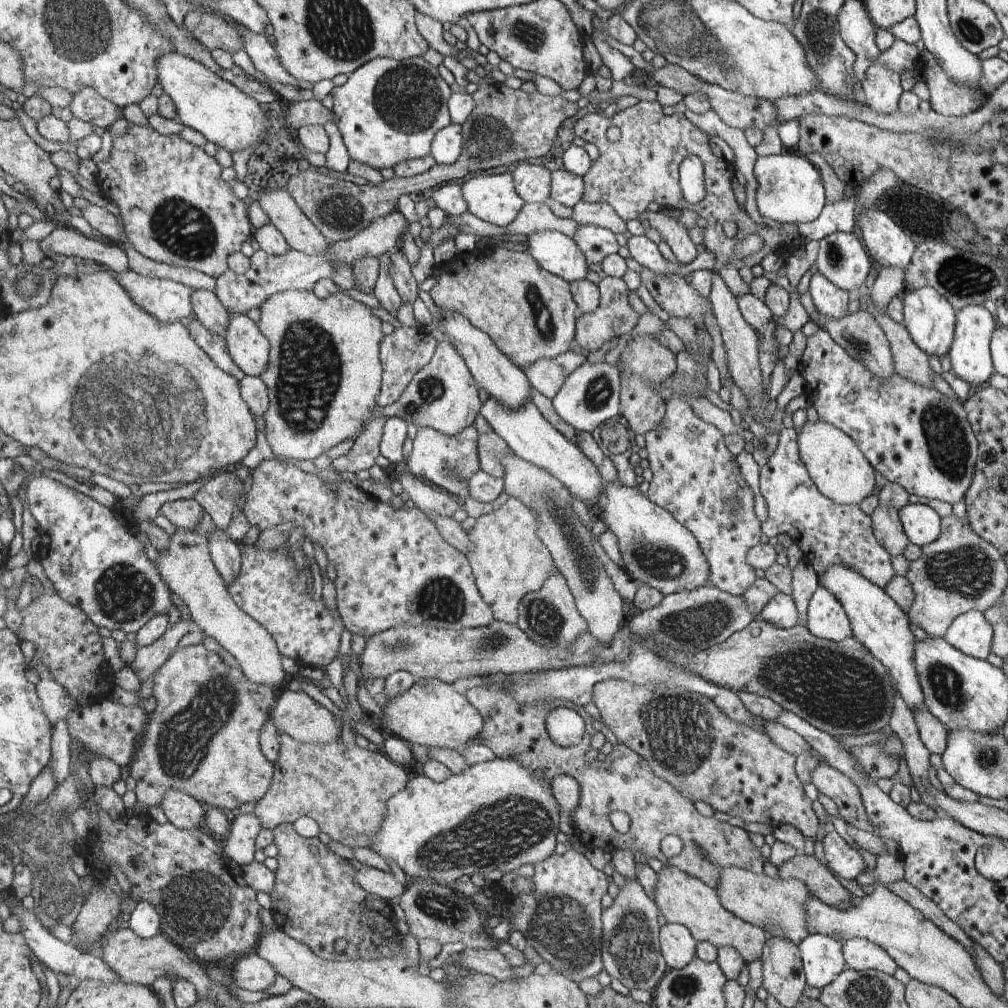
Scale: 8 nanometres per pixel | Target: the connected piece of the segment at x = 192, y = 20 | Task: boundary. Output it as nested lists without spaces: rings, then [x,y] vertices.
[[[194,10],[184,18],[183,26],[210,50],[220,48],[232,54],[241,50],[244,44],[238,26],[226,22],[217,14]]]

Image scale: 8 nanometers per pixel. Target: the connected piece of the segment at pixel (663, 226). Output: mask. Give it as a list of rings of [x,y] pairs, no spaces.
[[[659,211],[654,212],[648,222],[658,230],[663,241],[672,249],[678,263],[688,265],[696,259],[701,247],[694,245],[688,236],[687,229],[679,220],[668,218],[662,211]]]

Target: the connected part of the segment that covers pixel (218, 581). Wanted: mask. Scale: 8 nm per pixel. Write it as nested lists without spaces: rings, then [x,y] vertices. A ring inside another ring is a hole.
[[[180,530],[171,537],[168,550],[159,554],[156,564],[159,574],[190,610],[194,627],[226,649],[250,682],[280,688],[286,674],[273,635],[234,602],[210,554],[209,540],[195,531]]]

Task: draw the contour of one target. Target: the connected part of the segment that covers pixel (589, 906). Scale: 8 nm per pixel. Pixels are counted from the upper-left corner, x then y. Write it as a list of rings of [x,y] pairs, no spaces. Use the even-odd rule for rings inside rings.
[[[569,848],[562,856],[556,853],[550,854],[546,860],[540,860],[534,864],[534,890],[530,894],[518,894],[516,884],[512,882],[509,889],[509,898],[520,899],[519,910],[510,918],[511,931],[518,931],[526,938],[528,945],[532,946],[538,955],[552,965],[556,971],[567,979],[580,984],[588,978],[597,978],[605,970],[605,959],[602,958],[602,946],[605,944],[605,923],[602,922],[602,914],[608,907],[610,894],[610,876],[606,870],[598,870],[586,854],[580,854]]]

